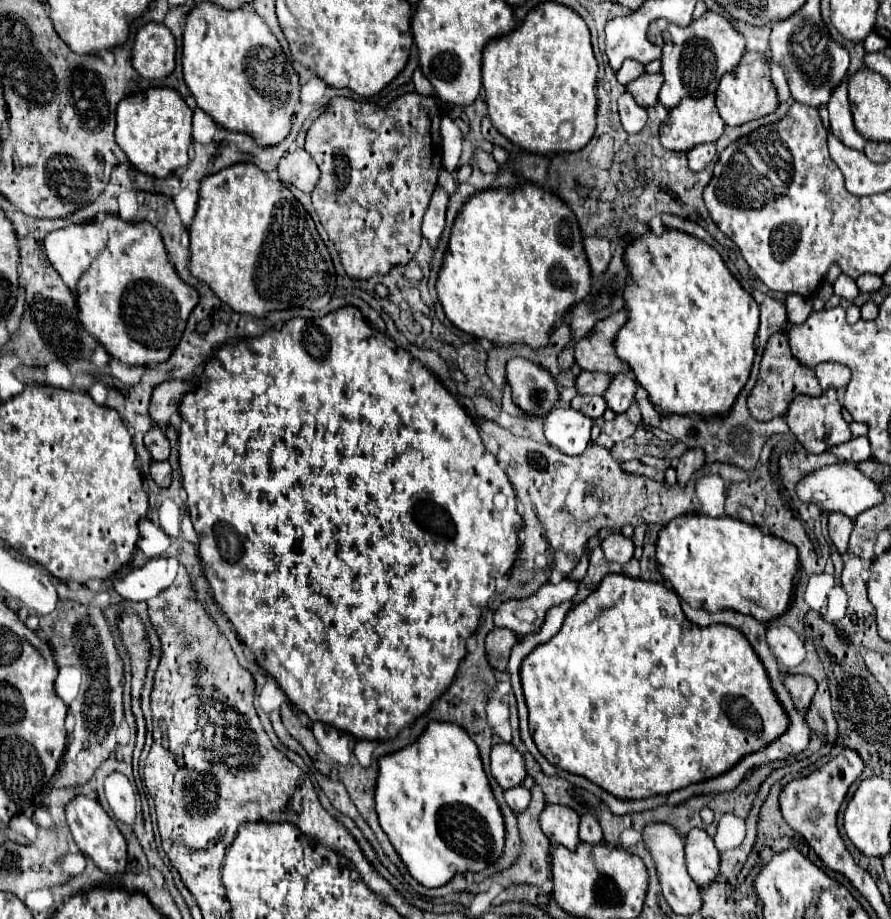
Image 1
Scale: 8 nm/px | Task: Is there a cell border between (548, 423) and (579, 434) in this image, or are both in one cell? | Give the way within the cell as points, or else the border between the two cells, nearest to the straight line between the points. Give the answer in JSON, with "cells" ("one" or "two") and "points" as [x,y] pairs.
{"cells":"one","points":[[568,433]]}

